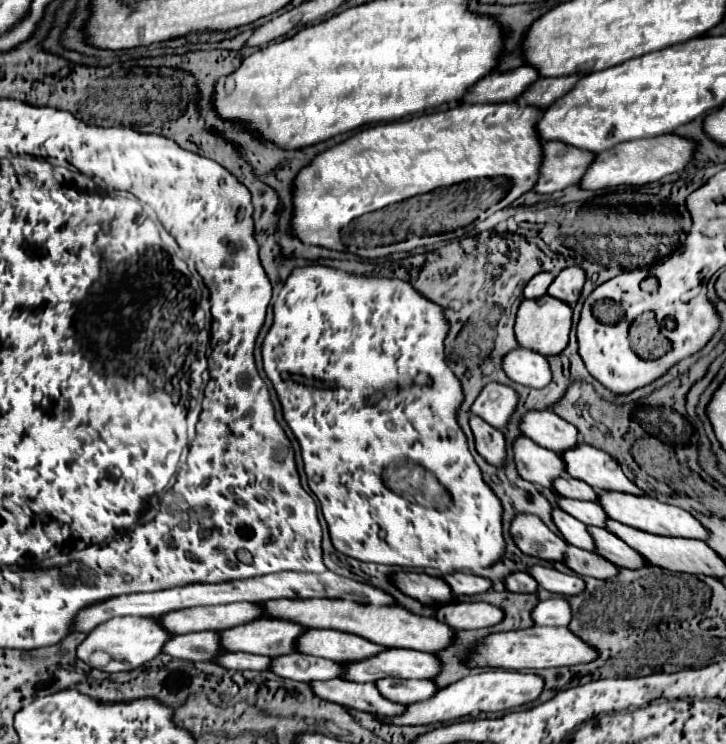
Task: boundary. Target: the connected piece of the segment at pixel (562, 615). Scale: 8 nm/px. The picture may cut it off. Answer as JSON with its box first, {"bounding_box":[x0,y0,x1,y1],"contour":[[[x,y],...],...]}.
{"bounding_box":[530,598,572,626],"contour":[[[550,598],[538,602],[532,608],[530,618],[538,626],[566,626],[572,620],[572,612],[570,604],[564,598]]]}

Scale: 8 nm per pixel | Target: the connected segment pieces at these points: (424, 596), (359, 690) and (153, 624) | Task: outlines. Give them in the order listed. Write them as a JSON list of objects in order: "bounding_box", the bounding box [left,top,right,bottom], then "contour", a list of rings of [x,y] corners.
[{"bounding_box":[390,572,452,604],"contour":[[[396,572],[390,582],[406,596],[420,600],[422,604],[446,604],[452,602],[452,590],[442,578],[434,578],[418,572]]]},{"bounding_box":[308,678,402,714],"contour":[[[338,678],[338,680],[320,680],[320,682],[312,680],[308,684],[318,698],[342,704],[346,708],[364,710],[370,714],[400,714],[402,712],[402,706],[382,698],[372,682],[358,684],[358,682],[348,682]]]},{"bounding_box":[76,616,170,668],"contour":[[[122,616],[122,618],[112,618],[106,624],[100,624],[94,632],[90,632],[84,642],[80,642],[80,646],[76,648],[76,656],[82,662],[88,662],[90,654],[96,650],[108,652],[112,660],[116,662],[124,662],[130,668],[138,668],[144,662],[152,660],[154,656],[160,654],[162,646],[166,644],[166,640],[170,638],[170,634],[158,624],[156,618],[140,618],[140,616]]]}]

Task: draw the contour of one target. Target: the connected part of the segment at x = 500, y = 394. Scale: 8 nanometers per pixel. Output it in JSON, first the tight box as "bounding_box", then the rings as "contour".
{"bounding_box":[472,384,518,428],"contour":[[[486,384],[472,404],[472,412],[494,428],[506,426],[518,404],[518,394],[504,384]]]}

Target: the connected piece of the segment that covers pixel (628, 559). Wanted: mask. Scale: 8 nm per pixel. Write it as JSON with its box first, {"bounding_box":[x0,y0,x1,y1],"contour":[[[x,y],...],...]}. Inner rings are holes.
{"bounding_box":[590,526,644,568],"contour":[[[590,526],[590,536],[594,536],[594,552],[616,566],[622,568],[640,568],[644,564],[642,556],[634,550],[630,550],[628,544],[624,544],[620,538],[612,536],[606,528]]]}

